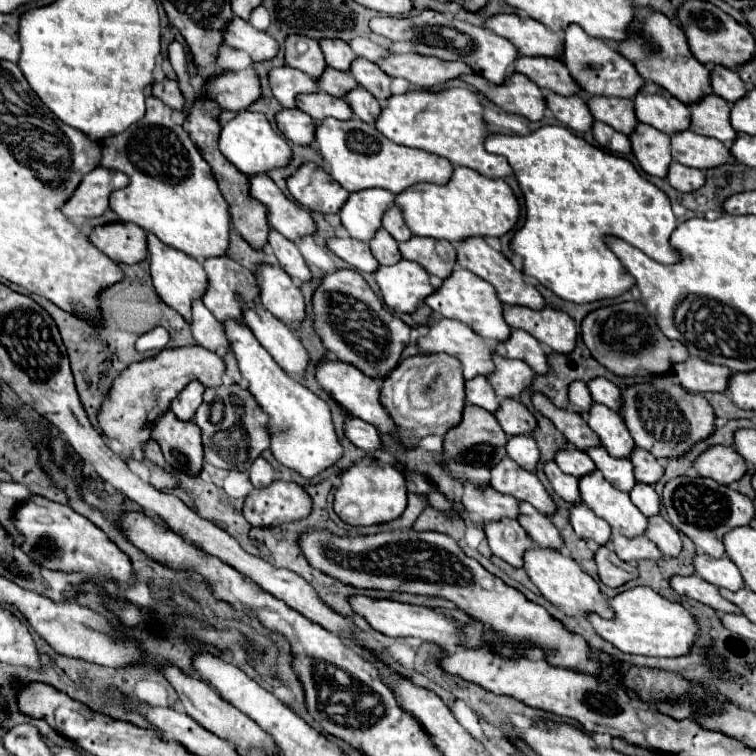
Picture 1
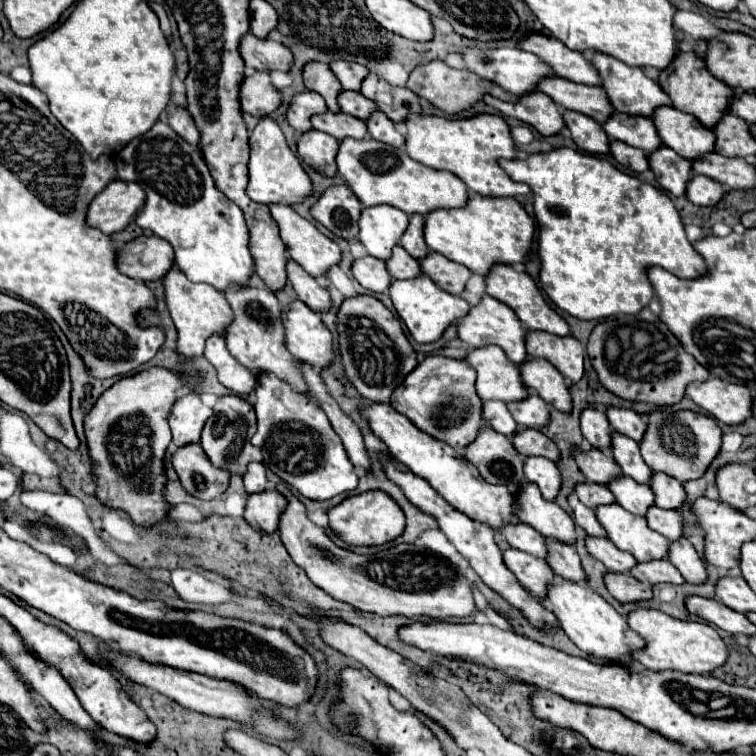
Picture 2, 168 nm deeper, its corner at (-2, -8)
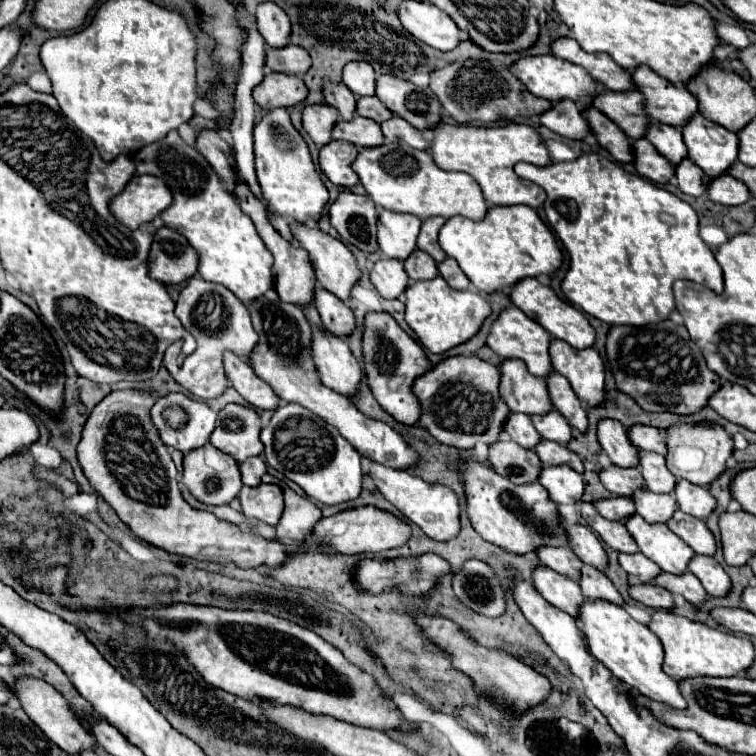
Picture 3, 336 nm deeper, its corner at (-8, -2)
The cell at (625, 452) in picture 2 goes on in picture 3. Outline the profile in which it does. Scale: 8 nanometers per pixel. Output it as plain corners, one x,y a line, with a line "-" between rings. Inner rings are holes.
639,451
639,457
639,469
643,473
647,487
653,493
673,493
677,477
667,469
665,457
655,455
651,451

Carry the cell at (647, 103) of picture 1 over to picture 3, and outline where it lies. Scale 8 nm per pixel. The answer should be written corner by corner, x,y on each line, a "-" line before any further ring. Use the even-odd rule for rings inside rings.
703,115
691,117
691,123
681,129
683,141
689,147
689,159
697,163
711,179
721,177
737,161
739,139
737,133
705,119

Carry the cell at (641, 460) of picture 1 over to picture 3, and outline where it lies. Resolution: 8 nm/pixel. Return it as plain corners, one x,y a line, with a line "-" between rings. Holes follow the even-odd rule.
687,481
677,483
675,497
677,497
679,509
687,515
697,517
697,519
707,519
713,513
713,509
717,507
715,497
707,489
687,483

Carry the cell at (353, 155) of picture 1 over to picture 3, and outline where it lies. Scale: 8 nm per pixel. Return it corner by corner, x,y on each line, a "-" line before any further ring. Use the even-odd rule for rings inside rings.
387,143
383,147
359,151
353,169
375,205
387,211
411,213
419,219
435,215
451,219
453,215
461,215
471,221
481,221
489,209
483,193
469,175
439,169
427,151

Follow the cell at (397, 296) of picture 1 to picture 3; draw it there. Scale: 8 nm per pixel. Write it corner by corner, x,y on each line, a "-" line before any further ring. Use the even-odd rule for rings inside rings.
443,277
411,283
405,291
405,297
407,297
407,303
405,303
407,325
415,331
423,347
427,347
431,353
437,353
437,355
473,339
479,333
483,321
491,315
489,303
479,293
451,289

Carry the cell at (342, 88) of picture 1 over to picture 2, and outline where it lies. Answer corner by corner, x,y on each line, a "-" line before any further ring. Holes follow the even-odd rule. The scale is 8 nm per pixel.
341,91
337,97
337,103
341,107
341,111
359,117
359,119
367,119
369,113
373,113
373,109
377,109
377,105
367,99
365,95
361,95
359,91

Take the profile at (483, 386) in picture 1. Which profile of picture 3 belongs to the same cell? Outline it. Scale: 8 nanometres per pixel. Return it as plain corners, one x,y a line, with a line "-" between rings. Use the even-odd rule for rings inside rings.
511,413
507,423
505,423
505,433
515,441
519,443
521,447
525,449
535,449
537,443
541,443
541,435
535,431
533,423
531,423
531,417
527,415
515,415

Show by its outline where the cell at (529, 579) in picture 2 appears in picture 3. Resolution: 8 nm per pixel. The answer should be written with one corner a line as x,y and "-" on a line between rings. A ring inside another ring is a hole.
537,567
533,571
533,581
535,589
543,595
545,601
579,619
579,609
585,603
585,597
577,583
571,583
571,579
563,579
563,575
551,571
549,567

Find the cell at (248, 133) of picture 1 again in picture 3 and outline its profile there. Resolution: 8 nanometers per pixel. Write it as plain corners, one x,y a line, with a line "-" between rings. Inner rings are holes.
273,109
255,125
255,171
263,195
277,215
301,225
321,219
321,211
329,201
329,191
313,165
305,139
293,127
287,109

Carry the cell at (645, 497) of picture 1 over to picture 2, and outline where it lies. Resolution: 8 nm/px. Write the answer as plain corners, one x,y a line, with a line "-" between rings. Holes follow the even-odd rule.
653,505
653,507
647,509
645,519
647,519
647,525
649,525
653,531
665,535
665,537
671,539
671,541
677,541
677,539
683,535
683,533
681,533
681,529
683,529
683,519
681,519
679,511
675,511
675,509
661,509
661,507
655,507
655,505

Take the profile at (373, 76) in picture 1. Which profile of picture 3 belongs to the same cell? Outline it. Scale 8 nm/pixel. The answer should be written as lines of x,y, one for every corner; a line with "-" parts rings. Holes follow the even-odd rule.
381,75
377,79
377,97
387,109
419,131
441,123
441,105
431,89
419,89
395,75

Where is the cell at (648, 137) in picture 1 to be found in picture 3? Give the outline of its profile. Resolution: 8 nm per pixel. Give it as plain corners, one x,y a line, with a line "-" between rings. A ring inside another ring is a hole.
689,159
675,167
675,177
679,181
679,189
693,197
703,197
707,193
707,185
711,183
711,179
707,179
707,175
703,175
703,171
699,171
699,167
695,167

